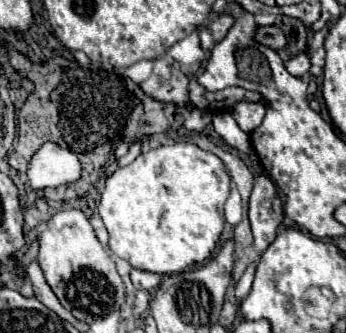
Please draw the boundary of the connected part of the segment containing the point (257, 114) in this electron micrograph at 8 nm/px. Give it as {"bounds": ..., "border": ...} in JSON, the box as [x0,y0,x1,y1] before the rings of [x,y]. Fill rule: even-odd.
{"bounds":[231,103,265,133],"border":[[[237,103],[233,107],[231,115],[245,133],[251,133],[253,129],[259,127],[259,123],[265,115],[265,107],[263,107],[263,103]]]}

